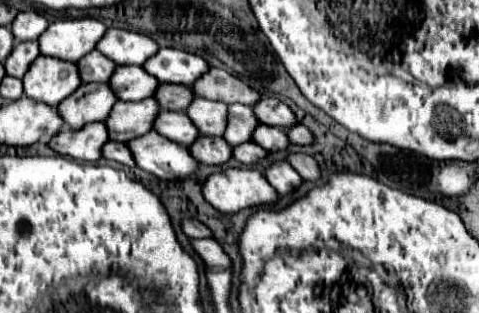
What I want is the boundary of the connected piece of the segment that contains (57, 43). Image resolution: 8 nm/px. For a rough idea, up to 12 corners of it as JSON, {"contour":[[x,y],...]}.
{"contour":[[54,21],[40,53],[76,63],[96,47],[104,23]]}

